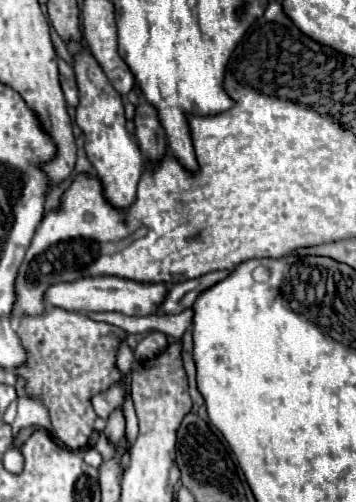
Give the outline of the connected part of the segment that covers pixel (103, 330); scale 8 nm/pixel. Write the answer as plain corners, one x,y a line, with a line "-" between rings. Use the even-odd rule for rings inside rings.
46,306
46,310
40,316
22,316
18,324
18,334
22,338
22,344
26,346
28,364
24,368
18,368
16,374
28,380
26,384
28,394
40,398
48,406
56,438
70,450
84,448
88,436
94,430
94,420
96,420
96,412
90,400
94,394
108,390
114,382
120,380
120,374
116,374
116,350
120,342
126,340
126,332
104,322
94,322
78,312

